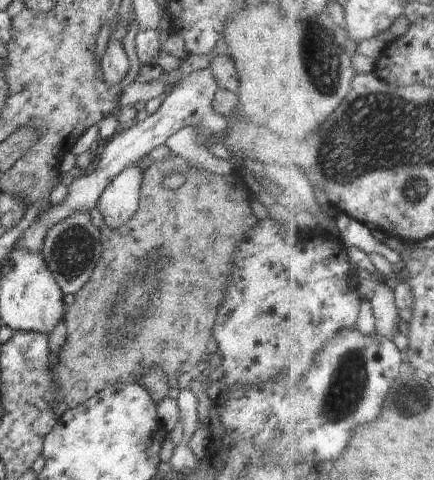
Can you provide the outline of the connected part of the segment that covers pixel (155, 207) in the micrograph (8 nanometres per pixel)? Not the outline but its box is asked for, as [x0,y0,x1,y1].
[52,154,261,417]

